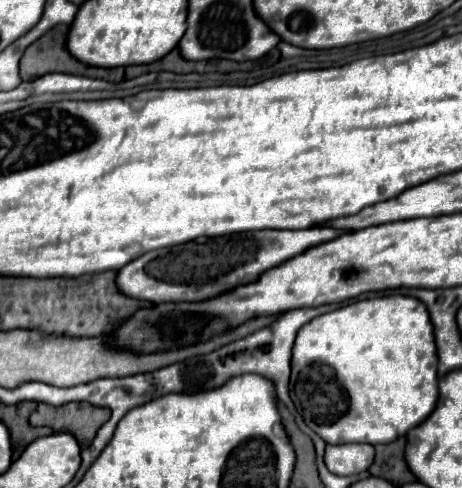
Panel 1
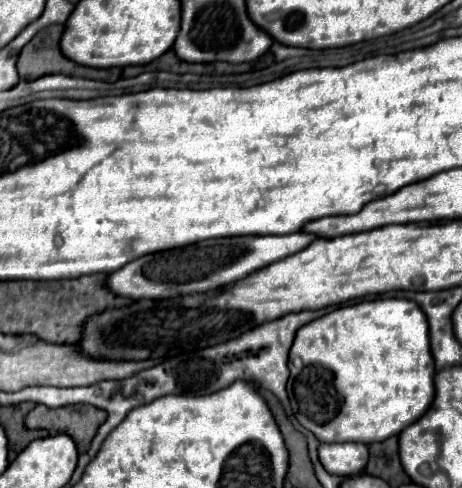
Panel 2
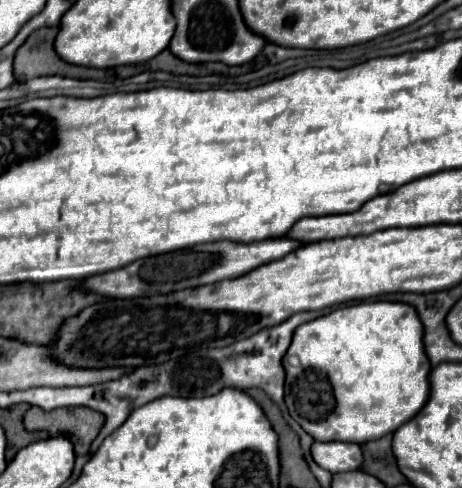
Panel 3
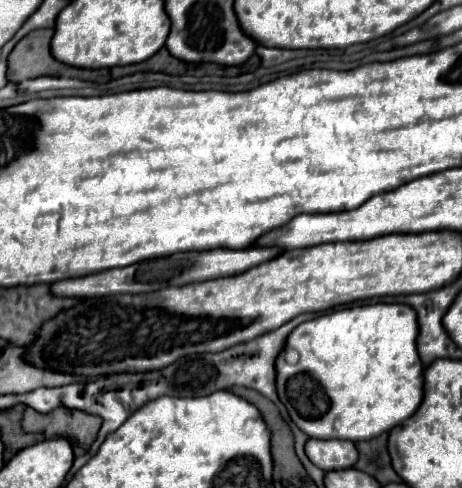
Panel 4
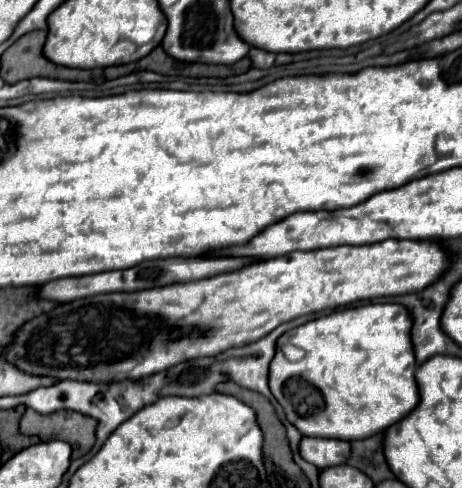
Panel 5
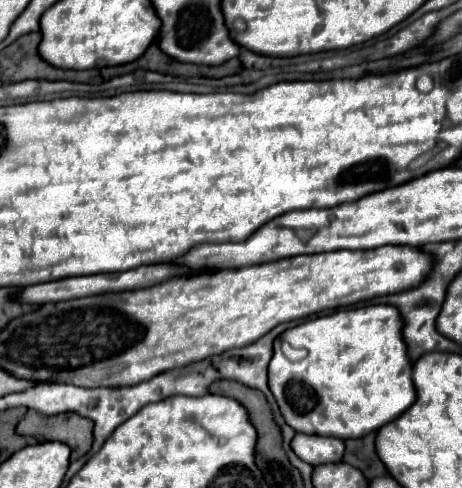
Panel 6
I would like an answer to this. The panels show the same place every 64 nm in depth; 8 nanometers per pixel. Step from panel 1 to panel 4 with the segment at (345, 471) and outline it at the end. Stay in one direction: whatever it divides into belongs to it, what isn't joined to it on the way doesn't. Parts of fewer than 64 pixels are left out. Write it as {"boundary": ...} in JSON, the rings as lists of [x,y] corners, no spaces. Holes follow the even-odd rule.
{"boundary":[[[308,440],[306,456],[312,464],[322,468],[324,472],[336,470],[336,468],[352,468],[358,460],[356,446],[346,440]]]}

